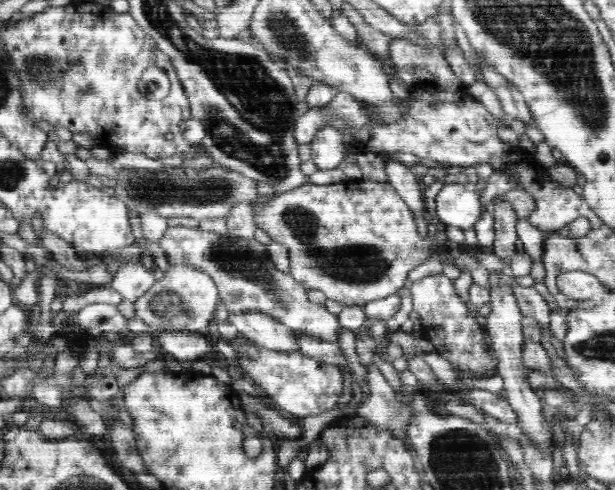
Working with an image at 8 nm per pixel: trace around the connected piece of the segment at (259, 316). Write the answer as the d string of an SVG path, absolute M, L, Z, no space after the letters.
M259 312L230 313L228 322L238 330L241 340L270 351L299 351L299 337L288 326Z

